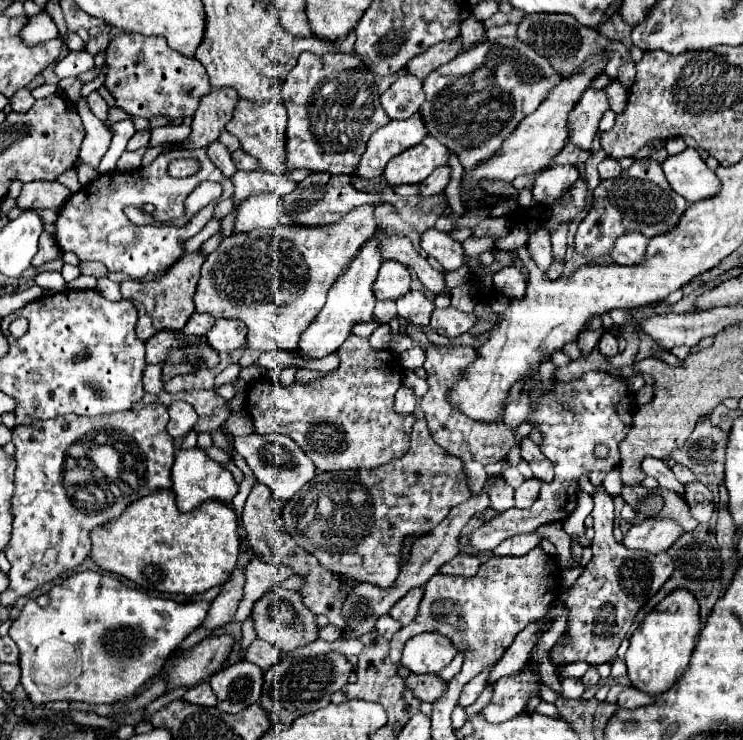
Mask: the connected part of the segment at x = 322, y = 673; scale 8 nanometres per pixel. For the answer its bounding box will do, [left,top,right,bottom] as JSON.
[259,652,353,724]

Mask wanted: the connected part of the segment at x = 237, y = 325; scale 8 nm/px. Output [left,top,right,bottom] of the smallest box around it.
[205,318,247,352]

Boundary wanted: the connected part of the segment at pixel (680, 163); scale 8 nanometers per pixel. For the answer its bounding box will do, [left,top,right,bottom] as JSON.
[661,148,721,202]

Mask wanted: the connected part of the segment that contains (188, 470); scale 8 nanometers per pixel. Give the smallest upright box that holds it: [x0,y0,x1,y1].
[171,446,237,512]

